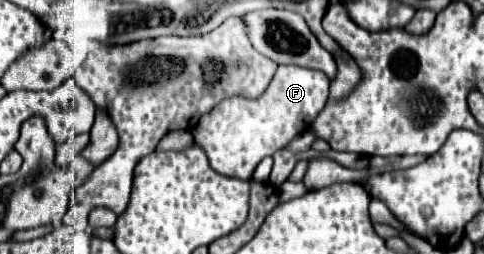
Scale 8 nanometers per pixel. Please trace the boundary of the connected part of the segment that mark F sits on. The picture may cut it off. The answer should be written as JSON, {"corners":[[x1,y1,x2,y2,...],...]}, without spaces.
{"corners":[[279,66,269,90,259,100,227,98,217,104,205,118,199,120,193,130,195,144,201,146,215,172,231,178,251,180,257,164,265,156,273,156,277,150,289,144,289,140,301,130,307,130,329,98,329,80,321,70,303,66]]}

